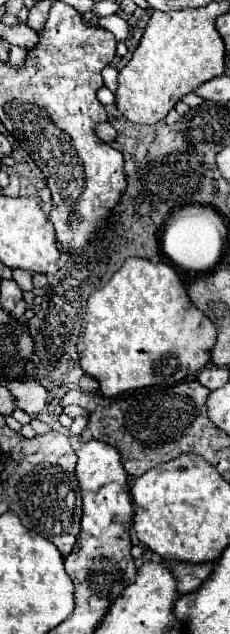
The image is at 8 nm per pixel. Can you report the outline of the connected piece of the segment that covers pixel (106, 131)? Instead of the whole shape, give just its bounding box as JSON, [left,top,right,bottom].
[96,122,118,142]

